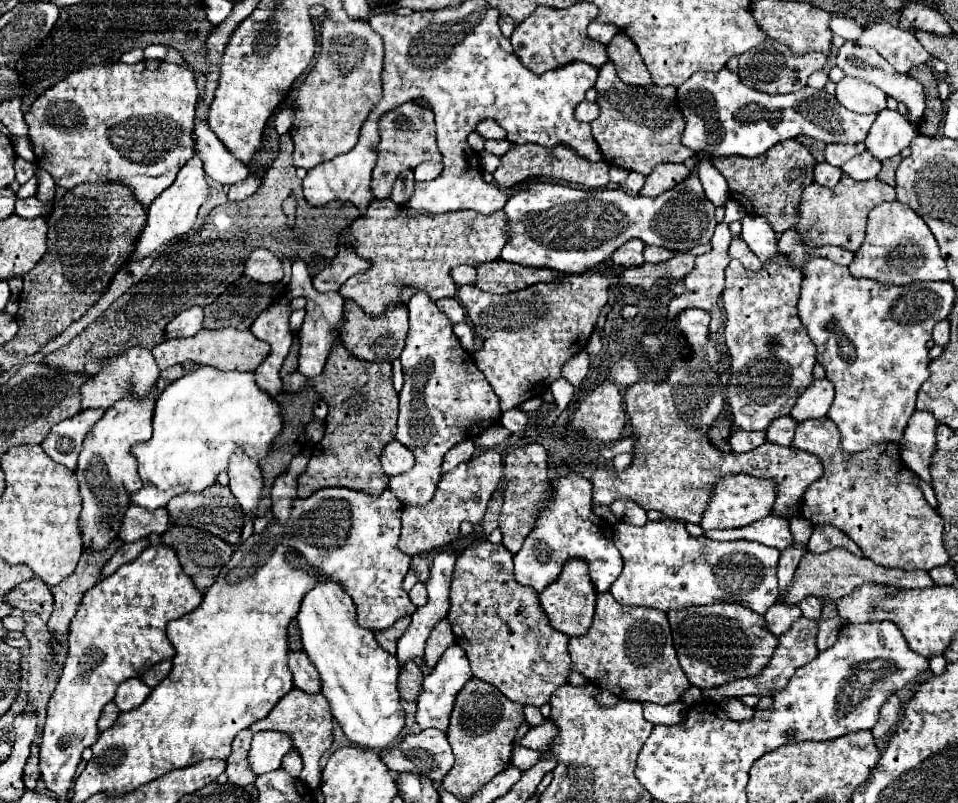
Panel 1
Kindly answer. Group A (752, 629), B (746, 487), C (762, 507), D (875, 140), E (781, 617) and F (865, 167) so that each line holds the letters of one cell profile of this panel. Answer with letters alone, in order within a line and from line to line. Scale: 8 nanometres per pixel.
A
B C
D
E
F

